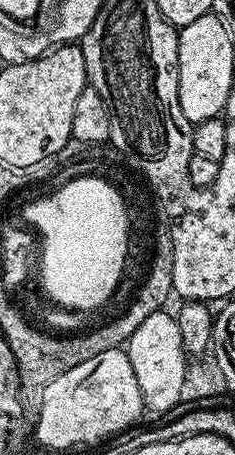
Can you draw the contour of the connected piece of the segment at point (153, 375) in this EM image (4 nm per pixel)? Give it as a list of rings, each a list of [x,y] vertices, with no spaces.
[[[163,309],[152,313],[140,324],[140,329],[132,333],[125,344],[126,356],[132,361],[132,369],[136,373],[136,381],[140,381],[142,402],[154,411],[170,411],[181,404],[181,389],[184,386],[188,356],[184,349],[184,341],[180,341],[180,325],[169,310]]]

